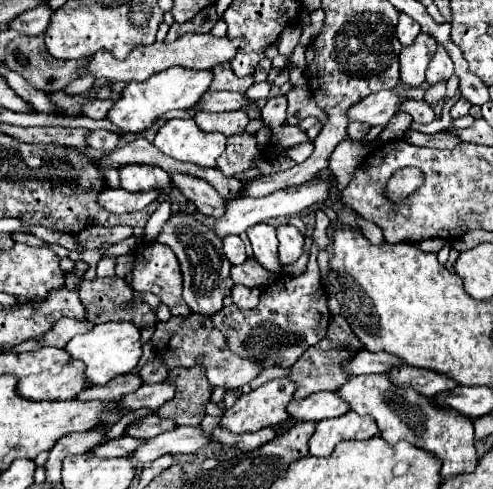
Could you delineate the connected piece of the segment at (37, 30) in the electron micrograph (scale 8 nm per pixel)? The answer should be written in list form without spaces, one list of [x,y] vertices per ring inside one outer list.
[[[37,5],[35,9],[29,9],[27,13],[21,13],[17,15],[11,23],[9,23],[9,29],[15,29],[23,35],[29,35],[29,37],[35,37],[35,35],[41,35],[47,31],[49,27],[49,19],[51,19],[51,13],[53,9],[49,5]]]

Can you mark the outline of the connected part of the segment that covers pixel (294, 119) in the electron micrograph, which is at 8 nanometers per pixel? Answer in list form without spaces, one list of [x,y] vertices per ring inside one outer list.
[[[307,85],[293,87],[287,93],[287,99],[289,99],[289,107],[287,107],[287,123],[289,125],[297,125],[305,117],[316,117],[319,120],[321,119],[322,124],[326,123],[327,115],[313,101]]]

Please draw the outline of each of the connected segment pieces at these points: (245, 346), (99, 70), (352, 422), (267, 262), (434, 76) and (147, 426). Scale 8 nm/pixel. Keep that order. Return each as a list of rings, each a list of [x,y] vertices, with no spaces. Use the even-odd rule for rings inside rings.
[[[321,209],[315,212],[315,231],[313,231],[313,245],[309,249],[309,261],[301,275],[289,277],[281,275],[277,281],[267,285],[260,295],[257,309],[239,309],[235,303],[223,307],[217,315],[213,315],[215,327],[225,333],[229,349],[241,357],[251,361],[261,361],[263,367],[291,367],[307,347],[315,345],[325,337],[327,323],[331,313],[327,309],[327,293],[321,285],[321,275],[317,267],[317,253],[327,247],[331,241],[326,229],[330,219]]]
[[[185,33],[171,43],[155,41],[153,45],[137,45],[137,49],[133,49],[133,53],[129,53],[129,57],[123,59],[123,61],[115,59],[111,53],[97,51],[91,57],[91,63],[85,69],[85,73],[93,73],[97,79],[107,79],[109,83],[115,83],[115,81],[125,81],[125,83],[145,81],[151,75],[165,71],[169,67],[175,67],[175,65],[185,67],[185,69],[197,69],[197,71],[199,69],[213,69],[213,65],[231,61],[235,57],[237,49],[239,49],[239,41],[233,41],[229,37],[215,37],[211,33],[199,33],[199,35],[197,33]]]
[[[349,411],[337,419],[323,419],[317,423],[317,429],[309,441],[309,453],[317,455],[317,457],[329,457],[339,441],[371,439],[373,435],[377,435],[377,431],[379,429],[373,419],[361,417],[353,411]]]
[[[257,223],[247,229],[247,237],[251,241],[255,259],[269,269],[271,273],[281,273],[283,265],[277,259],[277,237],[275,237],[275,227],[267,223]]]
[[[439,45],[431,63],[429,63],[429,69],[427,69],[427,83],[435,85],[437,81],[449,79],[451,75],[453,75],[453,61],[451,61],[449,53],[445,51],[445,47]]]
[[[149,413],[139,419],[137,425],[129,427],[127,433],[135,439],[153,439],[165,431],[173,431],[177,425],[171,419],[163,419],[157,413]]]

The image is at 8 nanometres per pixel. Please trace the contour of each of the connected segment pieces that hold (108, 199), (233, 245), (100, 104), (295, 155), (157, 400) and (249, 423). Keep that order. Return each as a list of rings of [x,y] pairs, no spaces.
[[[105,189],[99,195],[99,205],[119,215],[119,213],[129,213],[129,211],[141,211],[159,197],[161,193],[157,193],[157,189],[151,189],[145,193],[129,193],[125,189]]]
[[[229,235],[223,239],[223,251],[227,255],[227,259],[231,261],[231,265],[237,265],[237,263],[243,263],[247,259],[245,255],[245,245],[241,241],[239,235]]]
[[[109,99],[107,101],[93,101],[83,107],[83,115],[91,117],[91,119],[105,119],[111,107],[113,107],[113,101],[109,101]]]
[[[311,142],[297,144],[286,151],[286,155],[294,160],[296,163],[302,163],[311,155],[314,146]]]
[[[163,381],[163,383],[157,383],[157,385],[141,385],[135,393],[129,393],[129,397],[123,397],[119,403],[125,405],[127,409],[131,409],[131,411],[137,411],[141,407],[157,411],[173,395],[175,395],[173,383]]]
[[[287,377],[271,379],[265,385],[249,391],[247,395],[241,395],[241,399],[237,399],[237,403],[231,409],[225,411],[225,415],[221,417],[219,427],[229,429],[231,433],[251,433],[251,431],[259,431],[263,427],[285,425],[289,421],[287,405],[293,399],[295,391],[297,391],[297,385],[293,381],[289,381]]]

